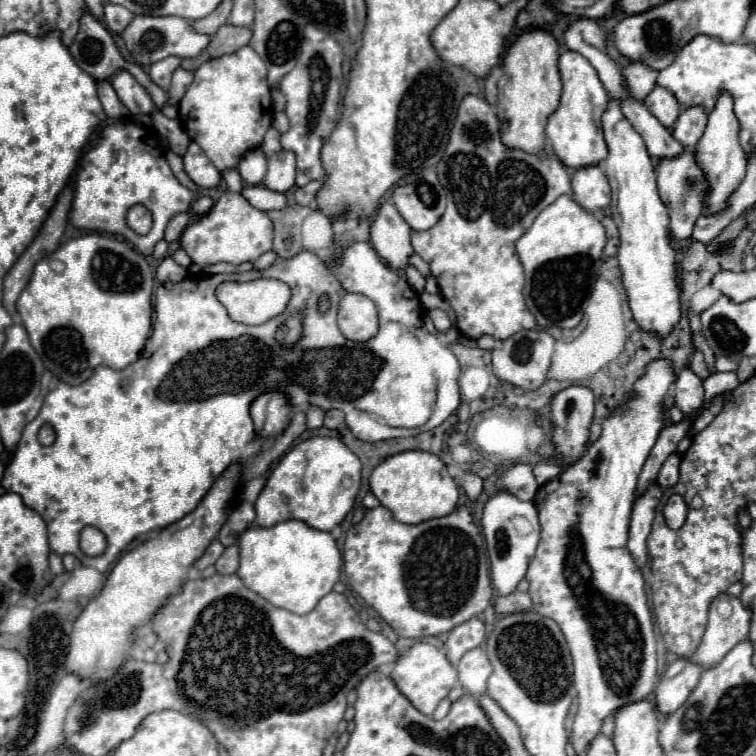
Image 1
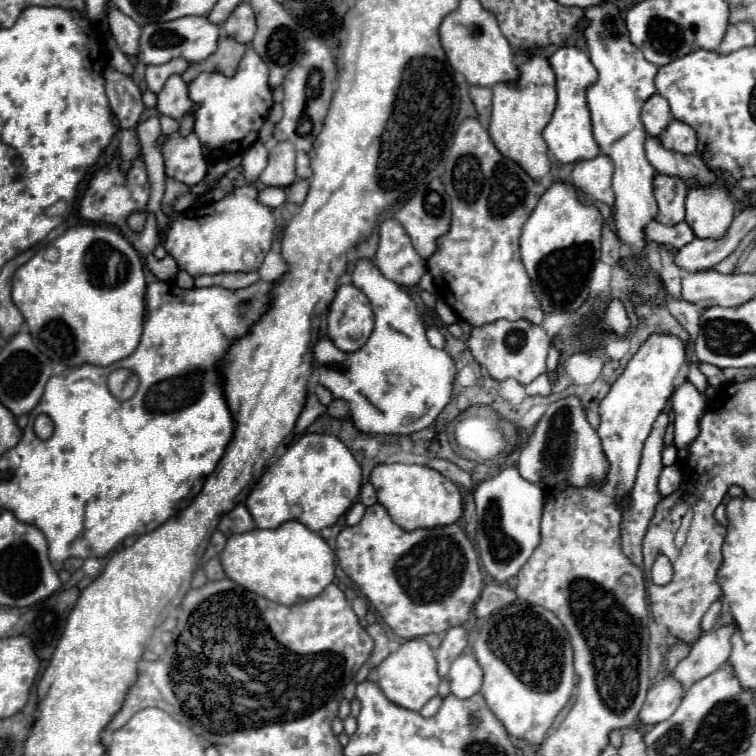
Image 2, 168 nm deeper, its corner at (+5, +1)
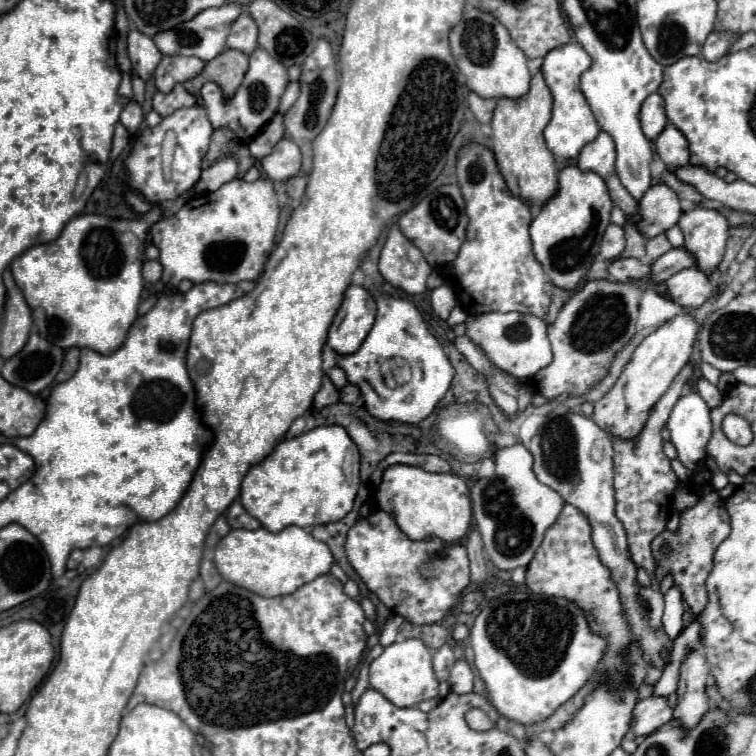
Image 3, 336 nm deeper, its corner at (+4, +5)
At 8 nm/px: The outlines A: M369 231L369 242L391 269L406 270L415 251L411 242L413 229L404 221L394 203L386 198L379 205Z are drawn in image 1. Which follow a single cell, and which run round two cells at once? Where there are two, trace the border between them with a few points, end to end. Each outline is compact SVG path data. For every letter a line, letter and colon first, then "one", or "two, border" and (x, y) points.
A: one

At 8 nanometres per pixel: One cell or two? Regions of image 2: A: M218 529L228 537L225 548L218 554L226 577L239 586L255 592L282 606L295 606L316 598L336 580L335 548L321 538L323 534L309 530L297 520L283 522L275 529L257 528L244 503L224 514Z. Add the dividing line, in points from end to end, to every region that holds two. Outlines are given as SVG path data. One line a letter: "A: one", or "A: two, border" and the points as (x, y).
A: two, border (256, 527), (241, 532), (227, 536)

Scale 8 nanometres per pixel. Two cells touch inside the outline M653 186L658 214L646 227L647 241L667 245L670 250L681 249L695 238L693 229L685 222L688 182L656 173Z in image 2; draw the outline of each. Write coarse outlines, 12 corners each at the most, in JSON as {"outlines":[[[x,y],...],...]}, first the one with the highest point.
{"outlines":[[[656,173],[658,214],[665,226],[685,221],[688,182]],[[653,219],[647,241],[670,250],[681,249],[695,238],[685,221],[665,226]]]}

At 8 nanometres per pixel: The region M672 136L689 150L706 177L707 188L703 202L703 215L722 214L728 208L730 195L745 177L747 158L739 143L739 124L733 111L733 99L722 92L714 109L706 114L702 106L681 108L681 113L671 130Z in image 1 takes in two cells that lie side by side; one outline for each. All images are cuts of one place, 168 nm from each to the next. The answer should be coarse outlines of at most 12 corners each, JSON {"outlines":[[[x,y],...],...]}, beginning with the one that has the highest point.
{"outlines":[[[722,92],[689,152],[706,177],[703,215],[722,214],[745,177],[733,99]],[[702,106],[681,108],[671,130],[687,150],[708,123]]]}

